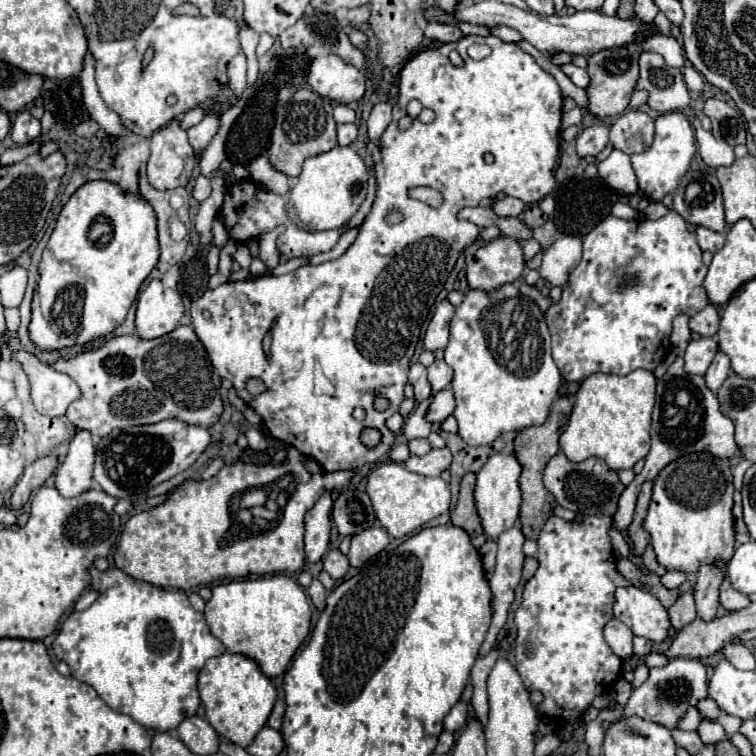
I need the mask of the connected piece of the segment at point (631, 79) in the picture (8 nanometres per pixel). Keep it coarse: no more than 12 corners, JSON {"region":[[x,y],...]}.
{"region":[[639,50],[587,58],[587,110],[625,112],[639,76]]}

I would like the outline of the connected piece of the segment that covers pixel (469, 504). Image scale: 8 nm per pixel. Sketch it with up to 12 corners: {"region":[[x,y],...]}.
{"region":[[475,472],[461,480],[461,494],[451,524],[471,538],[483,534],[473,500]]}

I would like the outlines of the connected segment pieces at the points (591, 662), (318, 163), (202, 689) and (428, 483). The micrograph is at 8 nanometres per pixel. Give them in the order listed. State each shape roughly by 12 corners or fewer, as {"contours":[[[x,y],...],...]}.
{"contours":[[[551,516],[515,612],[541,716],[579,720],[621,660],[605,642],[611,516]],[[351,146],[305,160],[289,202],[305,230],[339,230],[369,172]],[[221,654],[199,672],[207,722],[247,748],[277,692],[257,664]],[[403,464],[367,476],[367,494],[393,538],[449,512],[441,476]]]}

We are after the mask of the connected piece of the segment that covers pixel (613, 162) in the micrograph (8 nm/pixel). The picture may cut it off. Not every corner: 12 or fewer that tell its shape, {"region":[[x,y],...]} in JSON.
{"region":[[613,150],[599,176],[621,194],[637,194],[629,156]]}

